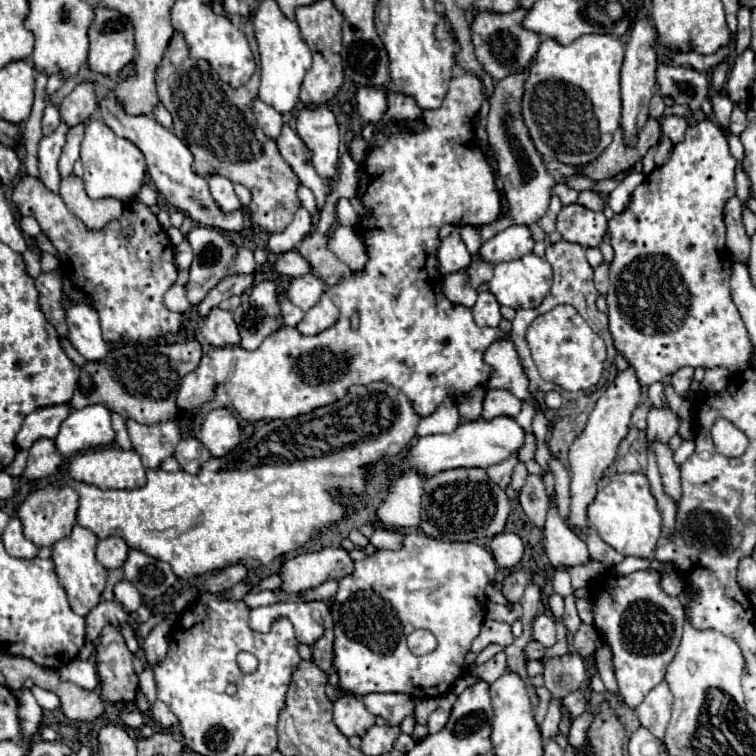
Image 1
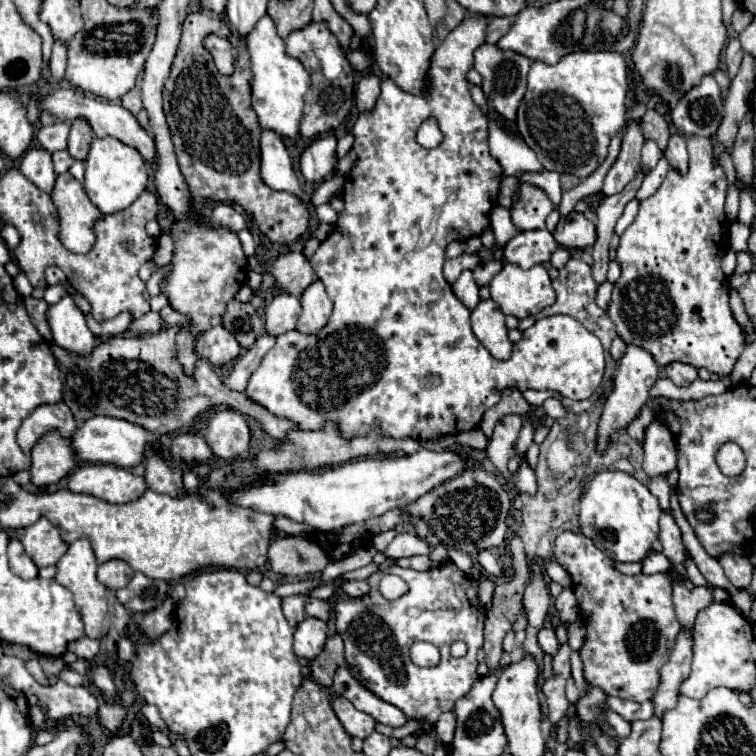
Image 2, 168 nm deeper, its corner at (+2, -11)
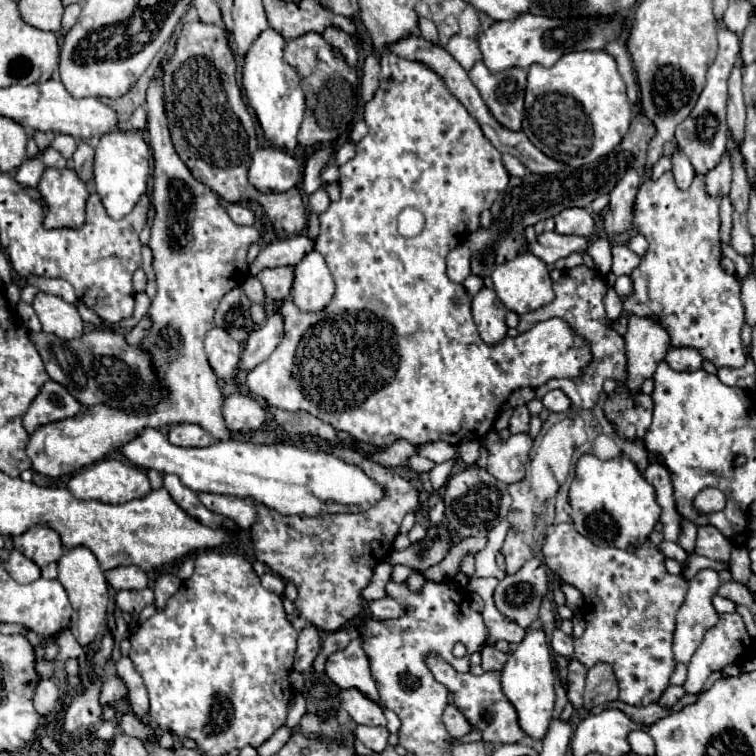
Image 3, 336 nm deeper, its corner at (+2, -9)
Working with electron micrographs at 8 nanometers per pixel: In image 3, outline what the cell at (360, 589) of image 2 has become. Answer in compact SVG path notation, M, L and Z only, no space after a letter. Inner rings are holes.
M381 598L381 600L369 600L367 602L367 608L369 612L375 616L375 618L399 618L403 612L401 612L401 606L391 600L391 598Z

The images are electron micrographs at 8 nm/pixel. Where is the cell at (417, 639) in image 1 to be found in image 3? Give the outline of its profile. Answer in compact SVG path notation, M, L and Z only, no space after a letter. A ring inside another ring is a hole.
M429 654L425 658L425 662L427 662L429 670L433 672L433 676L449 688L449 704L457 706L465 714L465 718L473 726L473 730L481 732L485 744L499 746L499 744L517 744L517 742L525 740L525 734L517 724L515 708L501 692L501 686L499 686L501 674L499 672L483 672L481 676L475 676L471 672L461 674L461 672L455 672L453 666L449 666L443 658L437 658L437 654Z

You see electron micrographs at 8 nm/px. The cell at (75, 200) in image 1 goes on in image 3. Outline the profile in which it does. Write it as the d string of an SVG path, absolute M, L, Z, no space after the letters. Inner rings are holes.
M47 168L37 190L45 198L49 212L45 228L81 228L85 224L87 184L69 168Z

